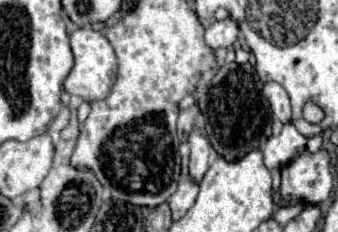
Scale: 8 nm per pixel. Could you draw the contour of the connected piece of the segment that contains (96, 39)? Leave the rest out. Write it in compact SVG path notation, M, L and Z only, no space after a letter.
M91 26L77 28L71 34L71 50L75 56L75 64L65 80L65 90L73 96L81 96L87 102L105 98L117 76L117 58L115 58L115 52L113 52L113 46L109 44L109 40L101 32L93 30Z

